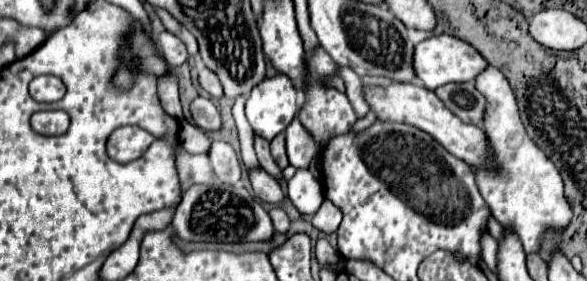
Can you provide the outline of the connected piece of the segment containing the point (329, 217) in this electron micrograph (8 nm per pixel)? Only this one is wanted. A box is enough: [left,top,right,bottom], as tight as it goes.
[311,200,341,234]

